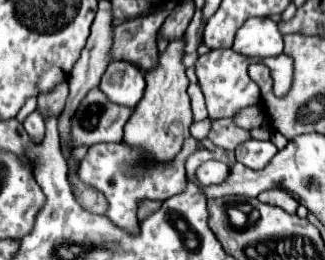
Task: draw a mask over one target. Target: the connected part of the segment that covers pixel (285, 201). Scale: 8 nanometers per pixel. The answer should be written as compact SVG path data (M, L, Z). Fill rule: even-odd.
M269 189L269 191L263 191L259 197L257 197L261 203L269 203L269 205L277 205L281 209L285 209L287 213L295 213L299 203L283 189Z

